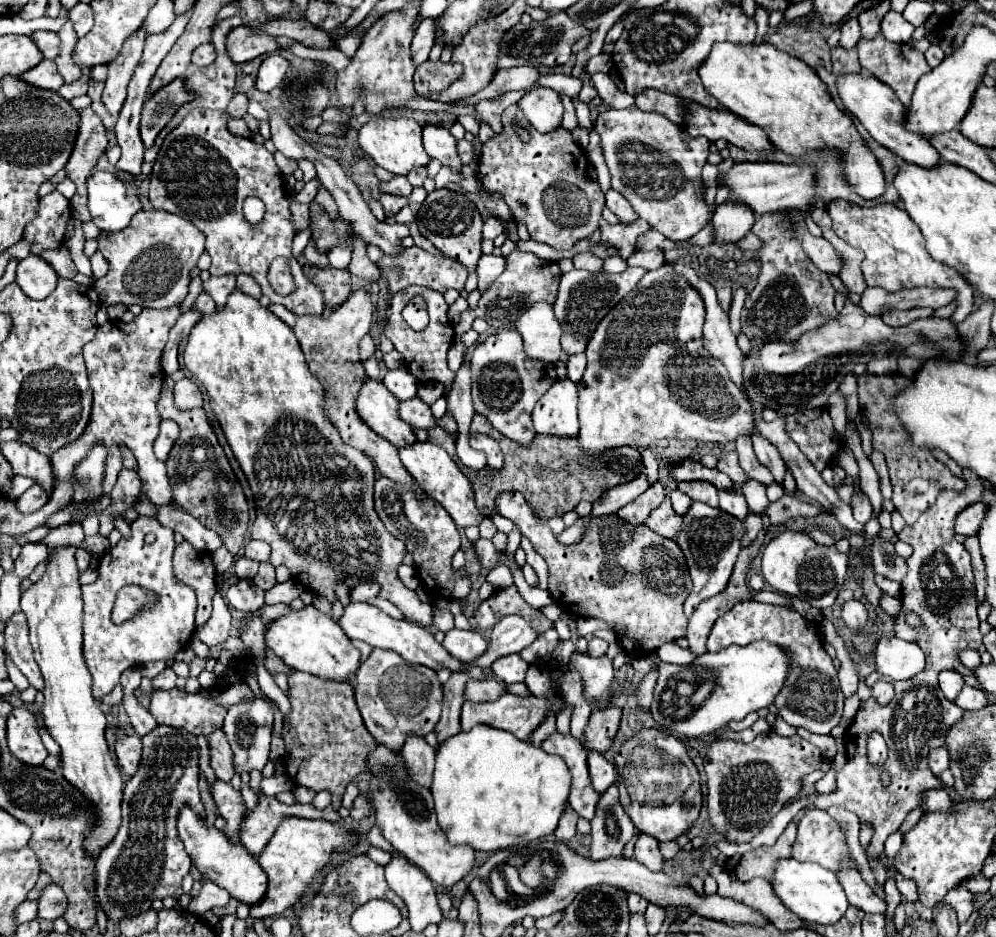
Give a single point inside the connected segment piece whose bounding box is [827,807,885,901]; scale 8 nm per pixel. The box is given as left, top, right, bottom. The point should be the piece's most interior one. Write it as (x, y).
(849, 822)

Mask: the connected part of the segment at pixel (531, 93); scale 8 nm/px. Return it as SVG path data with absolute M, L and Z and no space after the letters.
M533 87L529 89L517 105L523 115L539 133L549 133L561 125L563 119L563 103L559 95L549 87Z

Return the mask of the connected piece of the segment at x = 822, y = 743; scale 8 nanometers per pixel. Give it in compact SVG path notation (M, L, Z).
M797 729L797 735L807 739L809 743L813 743L815 747L819 747L825 757L831 759L831 757L837 755L837 743L835 743L835 739L831 735L815 735L815 733L807 731L807 729Z

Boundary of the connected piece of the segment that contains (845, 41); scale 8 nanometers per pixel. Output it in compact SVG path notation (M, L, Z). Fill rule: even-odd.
M849 17L849 19L845 19L845 21L841 23L841 39L839 39L839 45L851 49L851 47L857 45L859 37L861 37L861 29L859 29L859 21L857 21L857 17Z

